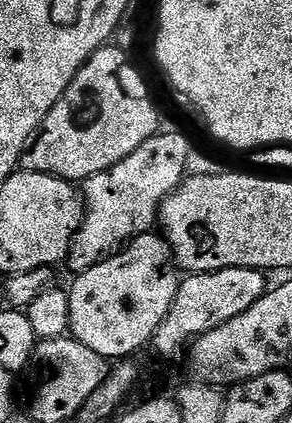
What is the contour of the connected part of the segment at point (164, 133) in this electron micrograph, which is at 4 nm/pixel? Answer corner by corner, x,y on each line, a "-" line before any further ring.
163,129
159,134
149,137
149,141
141,145
141,149
133,149
133,153
125,157
125,161
117,161
117,165
82,180
81,194
85,204
83,224
71,242
71,248
65,260
65,267
71,270
72,276
93,269
93,265
118,252
132,237
148,234
158,224
161,205
175,192
179,181
189,174
187,162
190,153
189,136
186,133
182,130

